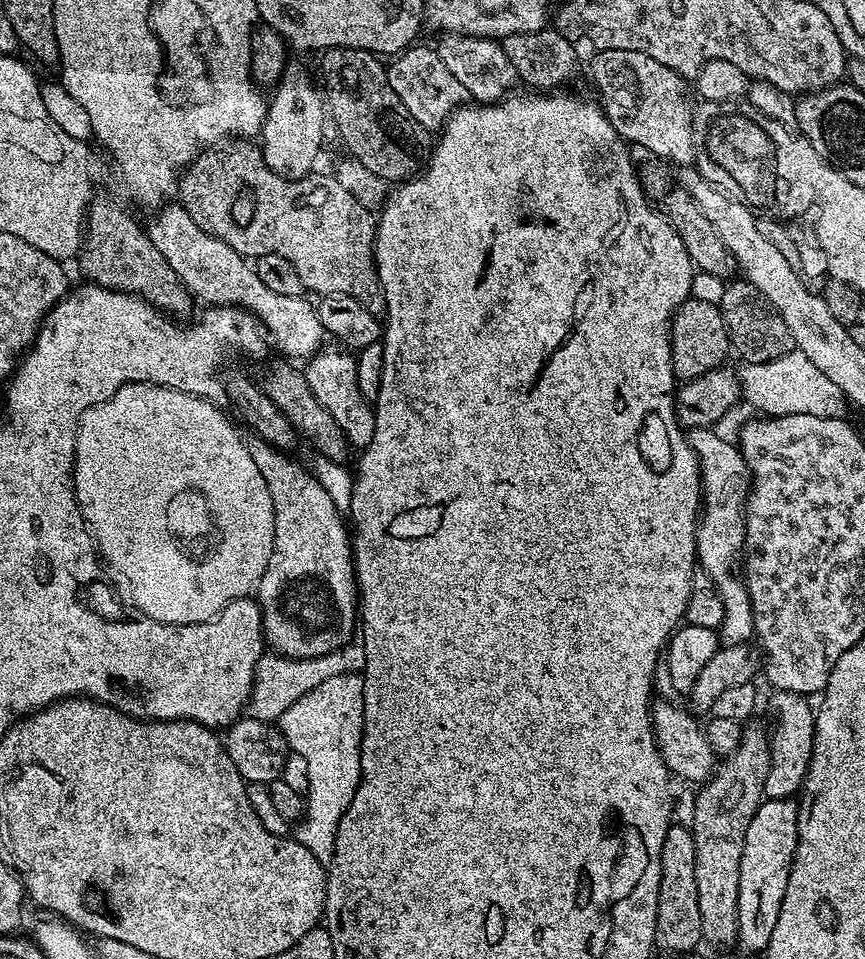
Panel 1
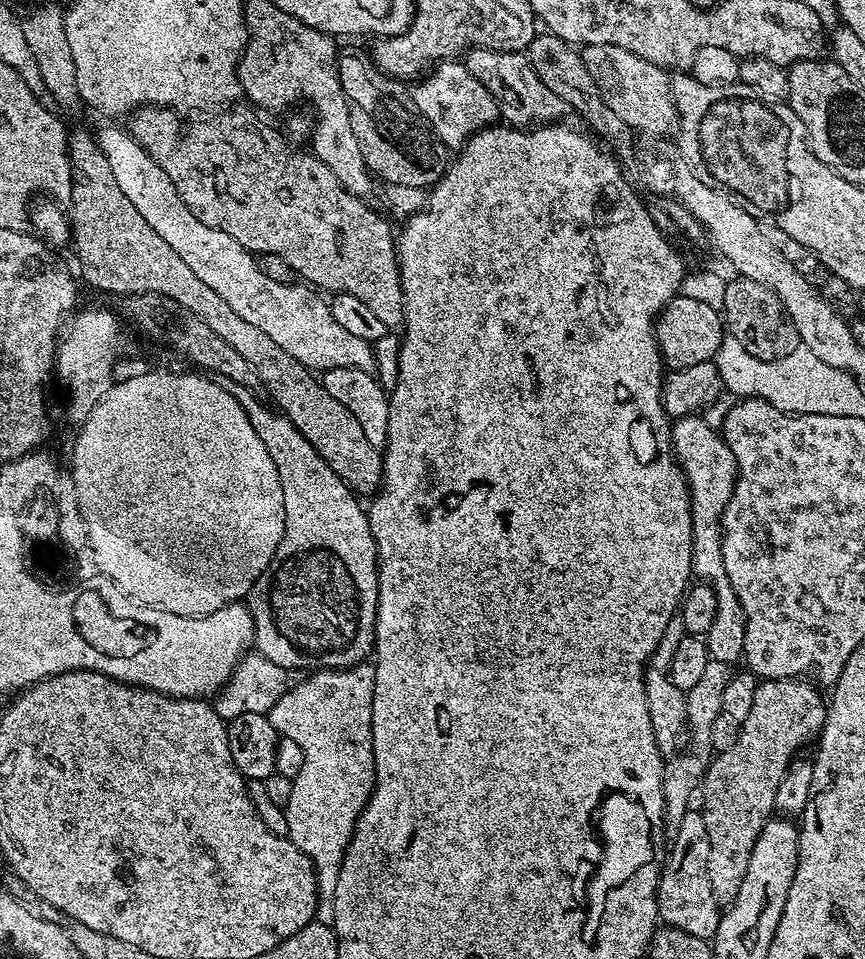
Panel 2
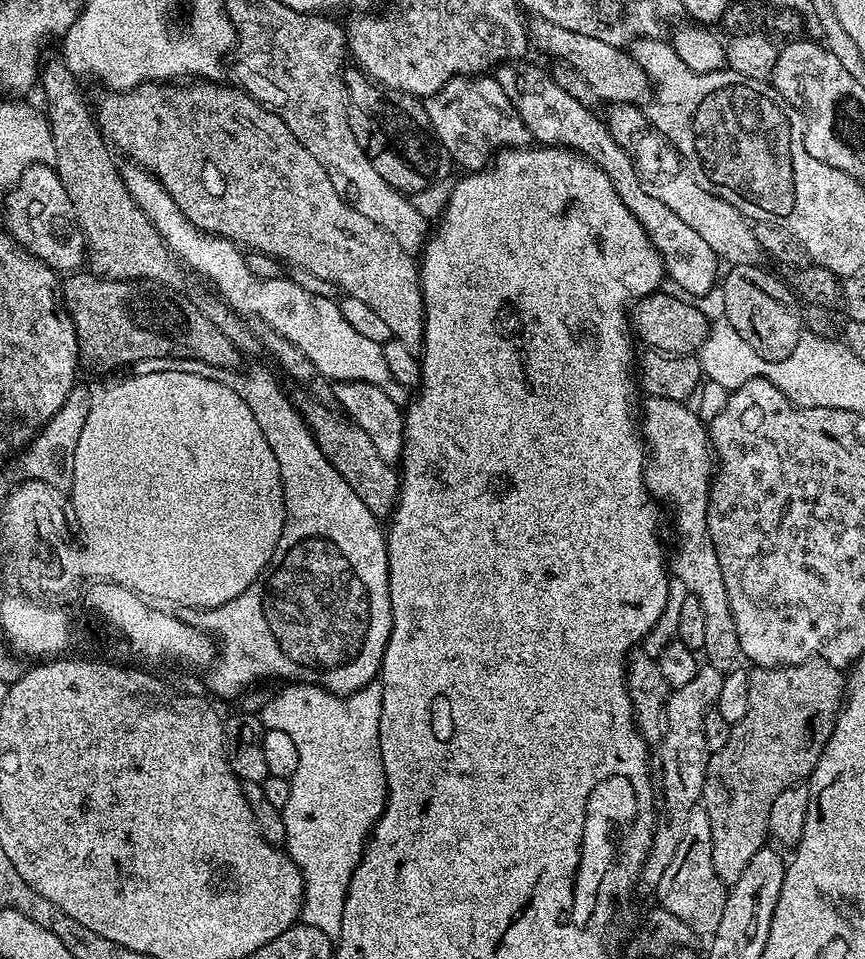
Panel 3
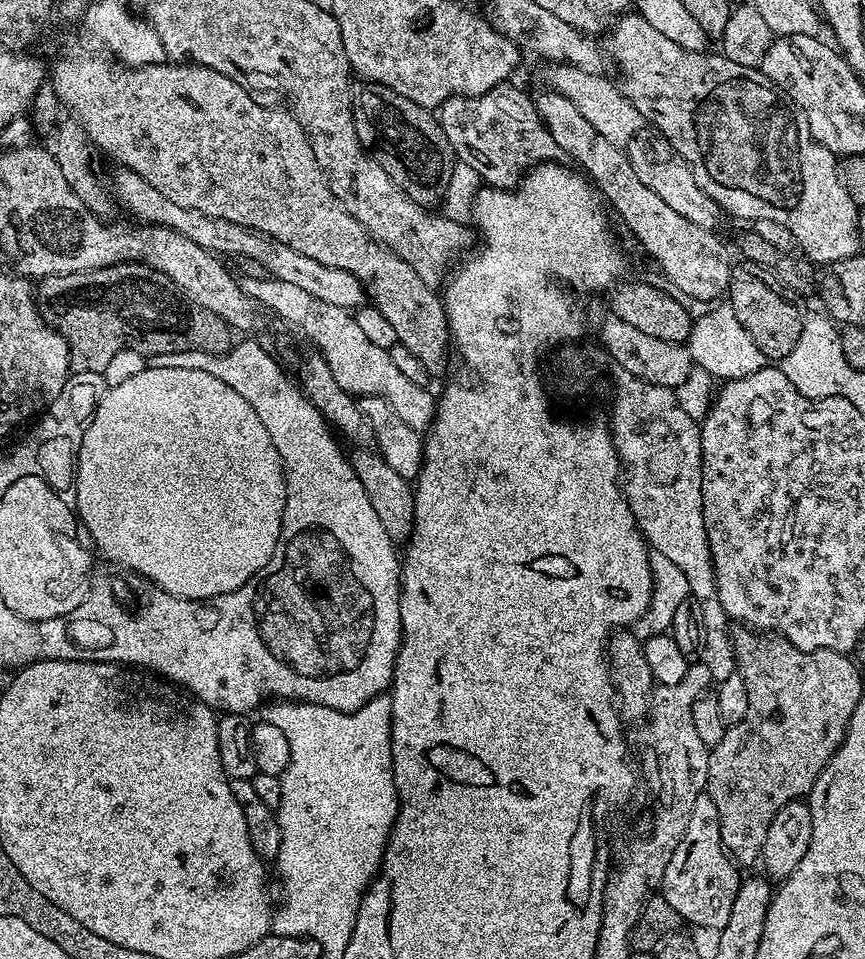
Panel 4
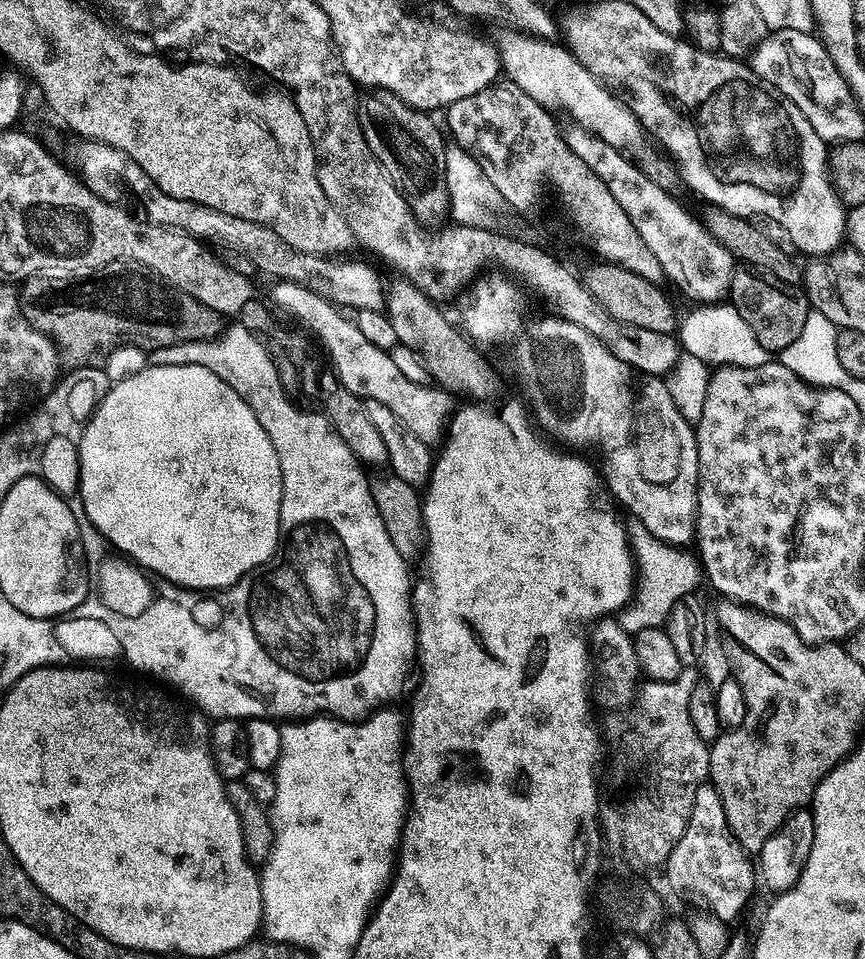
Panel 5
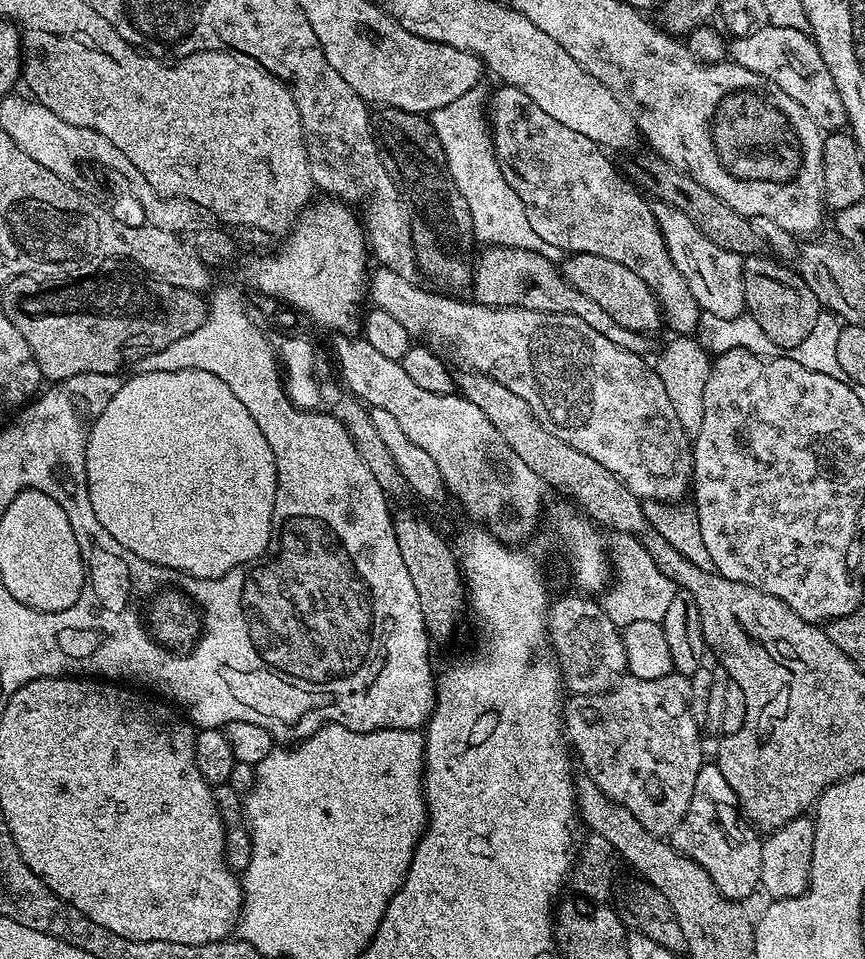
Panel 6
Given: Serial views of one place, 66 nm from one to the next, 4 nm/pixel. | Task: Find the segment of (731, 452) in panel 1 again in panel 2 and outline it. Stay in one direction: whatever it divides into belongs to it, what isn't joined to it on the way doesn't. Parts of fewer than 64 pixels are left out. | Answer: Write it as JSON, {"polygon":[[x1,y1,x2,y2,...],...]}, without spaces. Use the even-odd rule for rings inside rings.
{"polygon":[[696,414,679,417,671,425,670,439,690,494,692,574,699,583,712,587,714,599,718,602,718,610,714,610,714,626,706,637,708,651,711,659,735,666,741,663,744,654,744,611,738,602,738,594,734,594,734,586,730,586,730,578,726,578,726,566,722,566,720,519,726,510,726,502,730,502,732,492,736,489,738,473,734,454,730,454,730,446,724,441,723,435,699,418]]}

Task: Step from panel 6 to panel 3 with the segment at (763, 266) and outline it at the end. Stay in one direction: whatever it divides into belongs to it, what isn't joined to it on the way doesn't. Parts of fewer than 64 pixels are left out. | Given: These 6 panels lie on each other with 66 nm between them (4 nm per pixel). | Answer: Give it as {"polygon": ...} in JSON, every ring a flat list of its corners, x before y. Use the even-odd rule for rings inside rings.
{"polygon":[[734,264,723,273,723,319,727,327,734,329,742,338,742,342,746,342,746,346,750,346,754,354,758,354,760,360,785,360,790,358,790,354,794,354,794,346,798,346,805,331,804,320,800,317,801,305,782,280,780,282,763,268,752,264]]}

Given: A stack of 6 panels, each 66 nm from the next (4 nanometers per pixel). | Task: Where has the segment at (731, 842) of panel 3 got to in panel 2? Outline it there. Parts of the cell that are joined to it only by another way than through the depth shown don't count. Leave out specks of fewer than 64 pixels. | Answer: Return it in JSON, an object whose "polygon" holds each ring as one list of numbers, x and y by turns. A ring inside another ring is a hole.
{"polygon":[[804,678,761,679,754,690,754,706,750,706,750,714,746,714,746,718,740,721,738,742,730,746,730,750,715,753,711,764,704,772,702,815,706,824,706,838,710,838,710,858,706,862,706,874,721,905,731,904,738,894,738,886,742,886,742,874,746,874,746,866,750,862,750,850,754,850,754,842,762,832,762,826,773,815,774,794,778,790,778,782,782,782,793,760,803,753,800,751,808,743,811,745,824,728,824,719,828,713,825,697,823,695,820,697,821,689,815,683,812,685,807,684,808,682]]}

